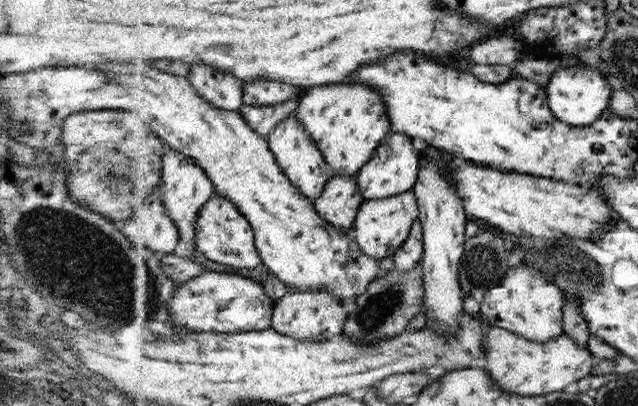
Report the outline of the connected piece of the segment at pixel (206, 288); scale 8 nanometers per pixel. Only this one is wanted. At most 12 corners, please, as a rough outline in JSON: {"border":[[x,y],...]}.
{"border":[[207,270],[177,287],[171,320],[191,333],[273,327],[265,283]]}

